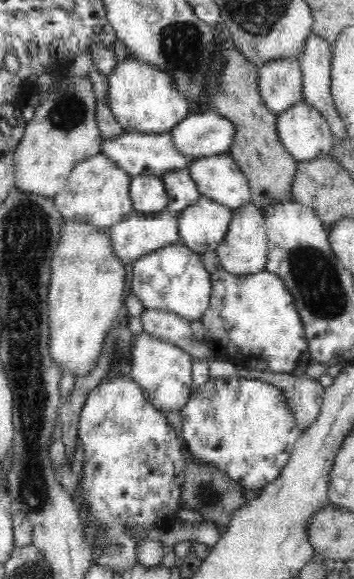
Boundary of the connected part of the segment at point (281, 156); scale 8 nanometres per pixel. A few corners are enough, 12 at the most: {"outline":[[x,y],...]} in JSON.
{"outline":[[235,43],[208,109],[234,124],[228,153],[252,204],[292,200],[299,162]]}

